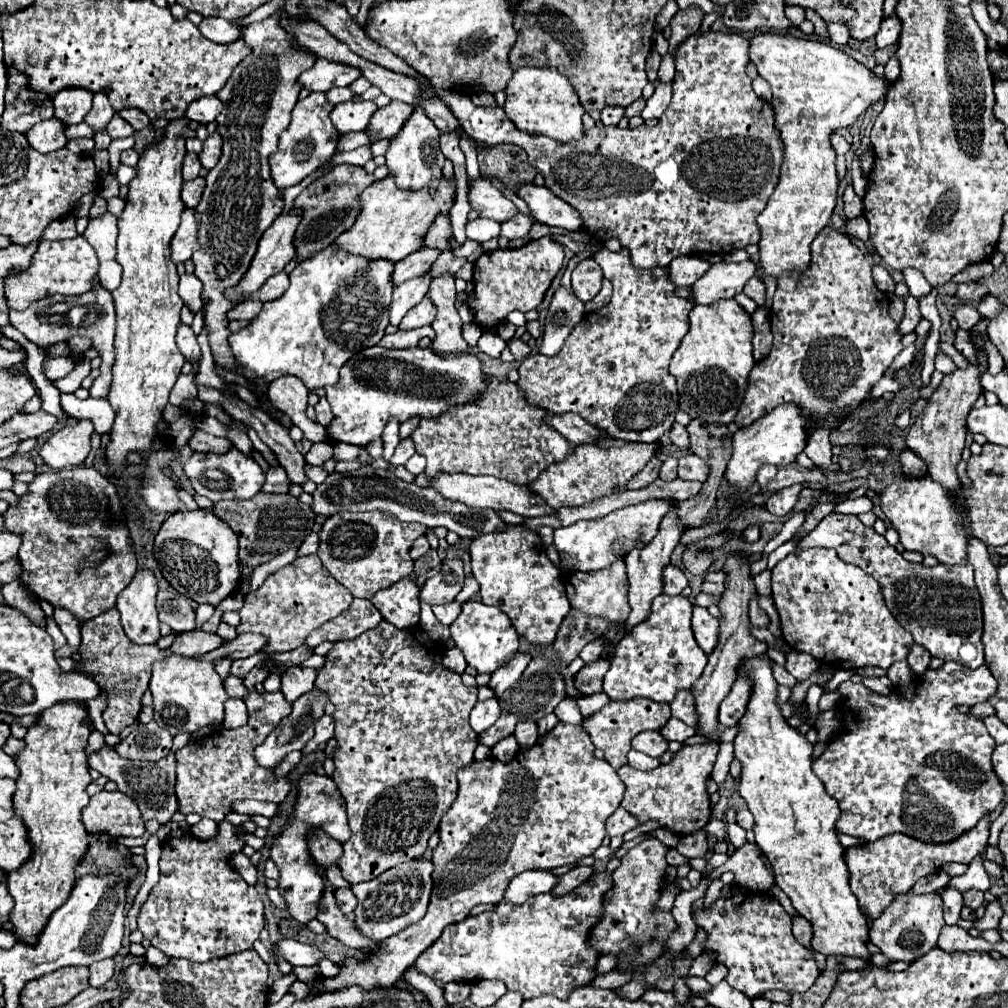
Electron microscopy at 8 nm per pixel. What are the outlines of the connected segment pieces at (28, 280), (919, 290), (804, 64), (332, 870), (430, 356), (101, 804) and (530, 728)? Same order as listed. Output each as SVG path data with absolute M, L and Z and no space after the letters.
M79 234L71 240L39 240L39 250L33 256L31 266L15 276L5 278L5 298L9 308L27 308L29 304L51 296L51 294L67 294L79 296L79 292L93 290L93 280L97 276L99 260L93 252L93 246Z
M907 268L903 270L903 276L905 276L905 284L909 288L909 294L915 296L915 298L921 298L925 294L929 294L931 286L929 282L923 278L923 274L919 270L913 270L913 268Z
M789 34L753 36L749 58L771 84L775 126L785 142L779 184L765 210L757 216L761 234L757 244L759 268L763 270L763 278L779 278L783 272L803 274L809 268L811 242L829 224L837 200L839 180L829 134L839 126L851 126L867 108L883 102L891 82L831 44L793 38Z
M329 864L329 870L326 872L328 881L336 888L350 888L351 885L342 878L340 869L335 864Z
M365 348L347 360L341 368L339 382L325 388L333 412L333 420L327 426L329 442L365 446L381 438L385 424L393 418L397 422L407 422L415 416L431 420L449 408L477 402L485 388L489 388L489 376L473 352L439 356L429 348Z
M99 792L83 808L87 832L107 832L111 836L141 836L145 832L137 804L123 792Z
M521 722L521 724L517 724L515 738L517 738L521 748L531 748L537 742L537 738L539 738L537 724L535 722Z

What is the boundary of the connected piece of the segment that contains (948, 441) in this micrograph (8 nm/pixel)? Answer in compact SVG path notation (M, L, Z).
M971 336L971 344L975 348L977 364L971 364L961 370L957 368L951 374L945 374L939 388L933 392L931 400L927 402L921 416L915 420L906 437L906 445L913 450L927 465L927 472L935 482L939 482L945 490L957 492L961 488L961 480L957 476L957 462L961 462L961 452L965 446L967 430L965 430L965 418L969 410L973 408L973 402L983 392L981 386L981 372L987 370L987 354L983 348L979 348Z

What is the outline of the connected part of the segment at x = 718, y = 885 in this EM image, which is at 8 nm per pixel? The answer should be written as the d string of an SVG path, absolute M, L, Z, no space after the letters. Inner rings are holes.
M715 878L707 892L705 892L705 898L703 898L703 908L711 908L711 904L715 904L715 900L721 896L721 888L723 888L723 882L719 878Z

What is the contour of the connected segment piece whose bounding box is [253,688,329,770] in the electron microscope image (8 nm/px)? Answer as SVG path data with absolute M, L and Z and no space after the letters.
M313 688L311 692L299 696L295 702L293 702L293 710L291 714L281 720L281 726L277 726L269 736L267 740L263 740L257 748L255 748L255 760L257 764L261 764L261 768L267 768L267 770L273 770L277 768L285 756L293 750L303 750L303 746L315 736L315 722L325 714L325 706L329 704L329 696L325 696L325 692L321 692L319 688Z

